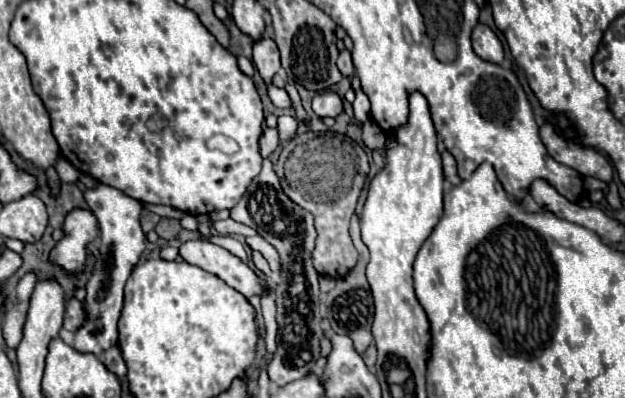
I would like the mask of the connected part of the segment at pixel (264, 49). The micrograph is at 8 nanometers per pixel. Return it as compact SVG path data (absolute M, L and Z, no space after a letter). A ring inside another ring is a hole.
M261 38L253 44L253 64L259 70L265 84L271 84L275 72L281 68L279 50L271 38Z

